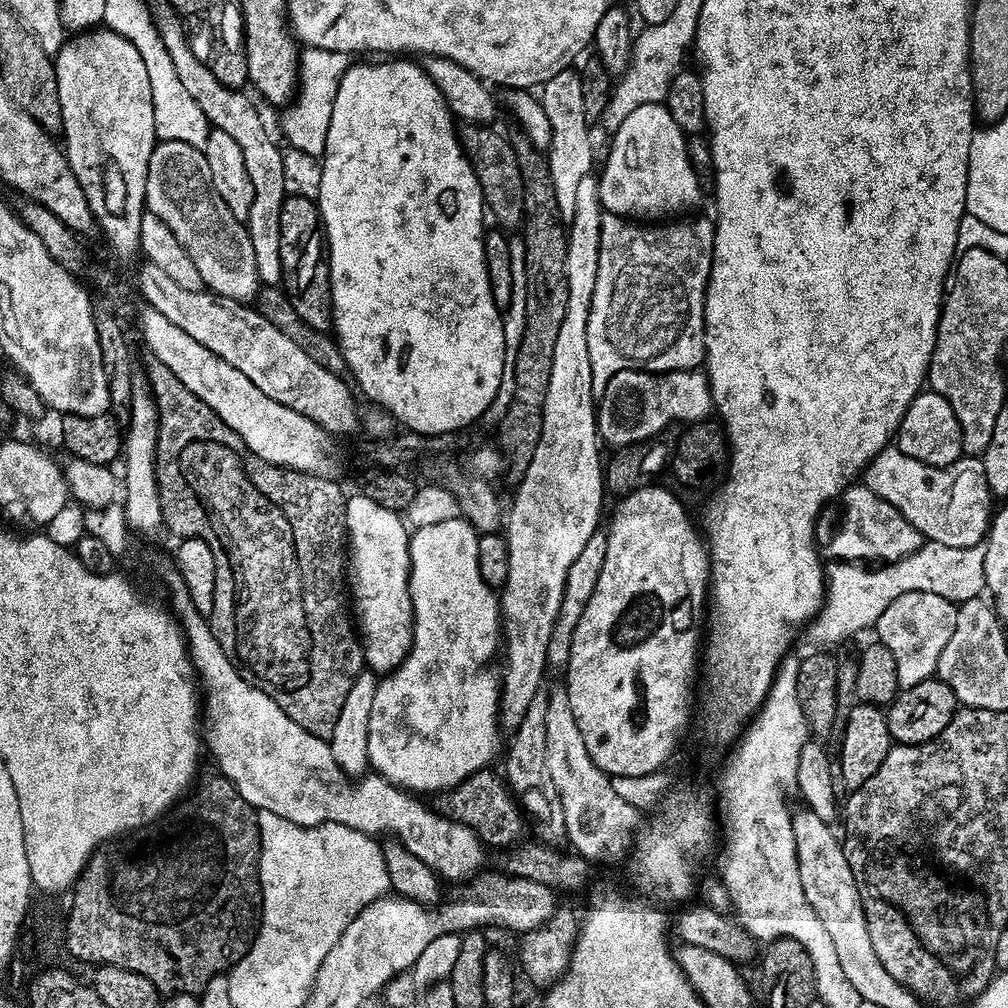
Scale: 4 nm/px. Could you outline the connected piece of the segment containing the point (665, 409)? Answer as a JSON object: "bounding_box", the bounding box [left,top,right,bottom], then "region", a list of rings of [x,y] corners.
{"bounding_box":[597,368,709,448],"region":[[[621,368],[609,375],[605,393],[597,403],[597,435],[603,441],[611,440],[613,447],[626,448],[656,435],[674,419],[680,424],[707,419],[709,408],[706,385],[699,369],[654,375]]]}

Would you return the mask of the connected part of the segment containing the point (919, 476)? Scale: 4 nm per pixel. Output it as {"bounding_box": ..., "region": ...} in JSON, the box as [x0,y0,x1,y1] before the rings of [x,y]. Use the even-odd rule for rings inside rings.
{"bounding_box":[862,453,998,550],"region":[[[875,453],[867,463],[862,475],[863,485],[874,494],[887,497],[933,541],[947,544],[952,550],[972,550],[990,534],[998,487],[987,463],[967,464],[964,461],[967,459],[949,458],[934,464],[921,464],[919,460],[906,460],[899,454],[891,454],[885,460],[882,455]]]}

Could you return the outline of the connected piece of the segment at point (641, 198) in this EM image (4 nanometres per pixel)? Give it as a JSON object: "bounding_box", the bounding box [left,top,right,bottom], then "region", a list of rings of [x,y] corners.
{"bounding_box":[594,107,697,214],"region":[[[659,107],[638,109],[607,139],[608,149],[605,152],[603,149],[594,189],[595,199],[600,199],[603,207],[628,214],[664,212],[697,195],[695,175],[685,156],[682,133]]]}

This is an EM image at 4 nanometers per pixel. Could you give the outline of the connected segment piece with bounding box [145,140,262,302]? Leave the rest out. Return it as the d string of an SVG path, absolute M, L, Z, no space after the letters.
M157 141L154 153L150 156L149 177L146 182L145 207L163 223L161 224L173 236L180 246L193 259L204 277L210 281L209 287L216 290L223 299L250 302L260 286L262 266L255 239L248 234L247 225L232 214L225 200L216 193L212 184L210 165L203 149L186 141Z

